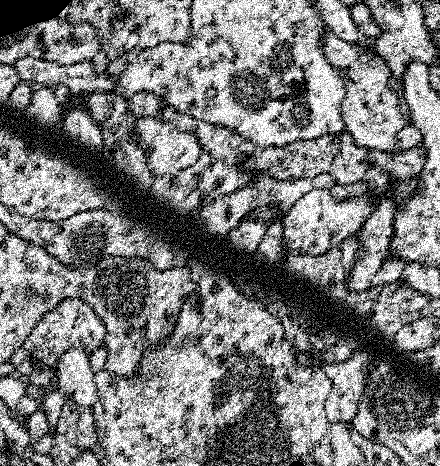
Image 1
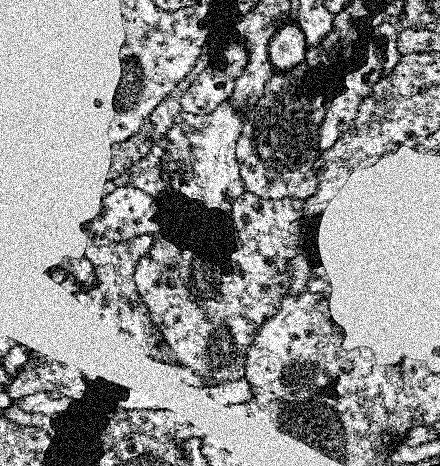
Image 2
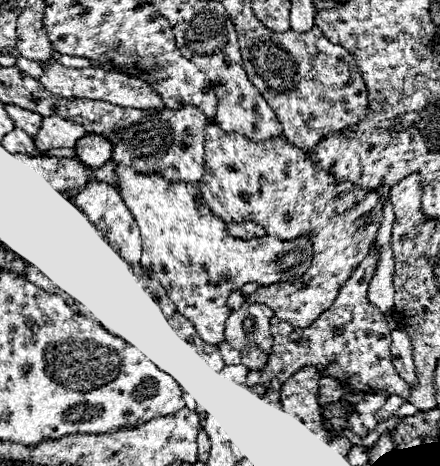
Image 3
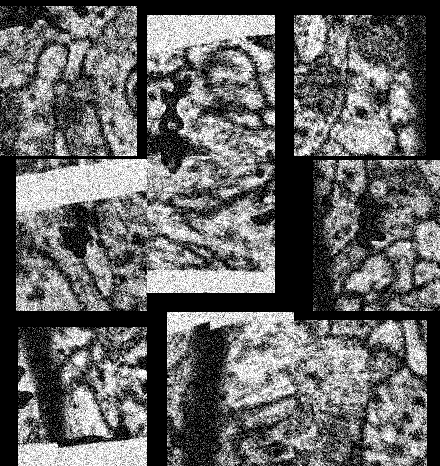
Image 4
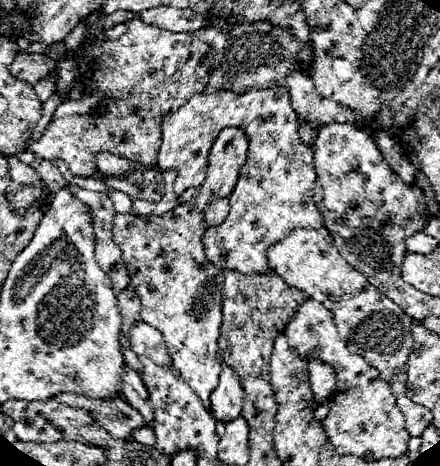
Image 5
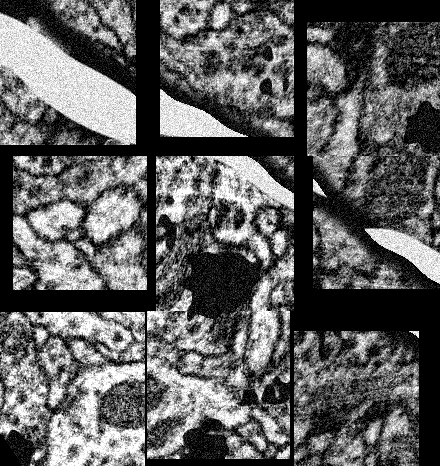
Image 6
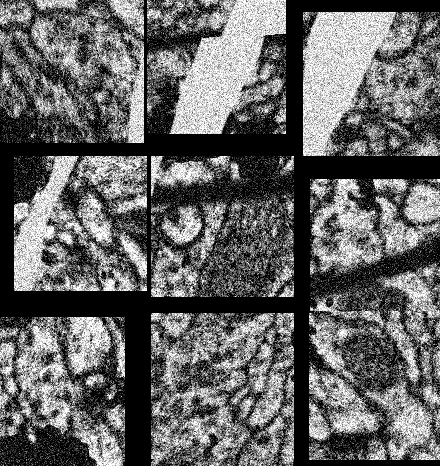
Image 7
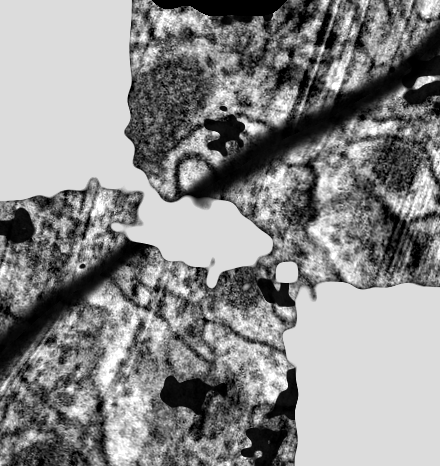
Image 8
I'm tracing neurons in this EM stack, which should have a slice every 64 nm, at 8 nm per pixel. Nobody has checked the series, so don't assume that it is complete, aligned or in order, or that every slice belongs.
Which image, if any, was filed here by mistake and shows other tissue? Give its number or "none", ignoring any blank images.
none

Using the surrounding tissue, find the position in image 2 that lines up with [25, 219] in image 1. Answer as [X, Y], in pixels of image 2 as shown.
[434, 135]

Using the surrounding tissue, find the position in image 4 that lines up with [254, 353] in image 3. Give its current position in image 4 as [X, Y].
[242, 100]

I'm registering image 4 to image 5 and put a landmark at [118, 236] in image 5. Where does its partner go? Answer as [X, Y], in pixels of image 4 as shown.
[178, 351]

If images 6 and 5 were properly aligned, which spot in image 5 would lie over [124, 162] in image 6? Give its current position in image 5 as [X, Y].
[262, 371]

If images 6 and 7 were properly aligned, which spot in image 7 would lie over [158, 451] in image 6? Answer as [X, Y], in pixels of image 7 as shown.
[42, 6]

